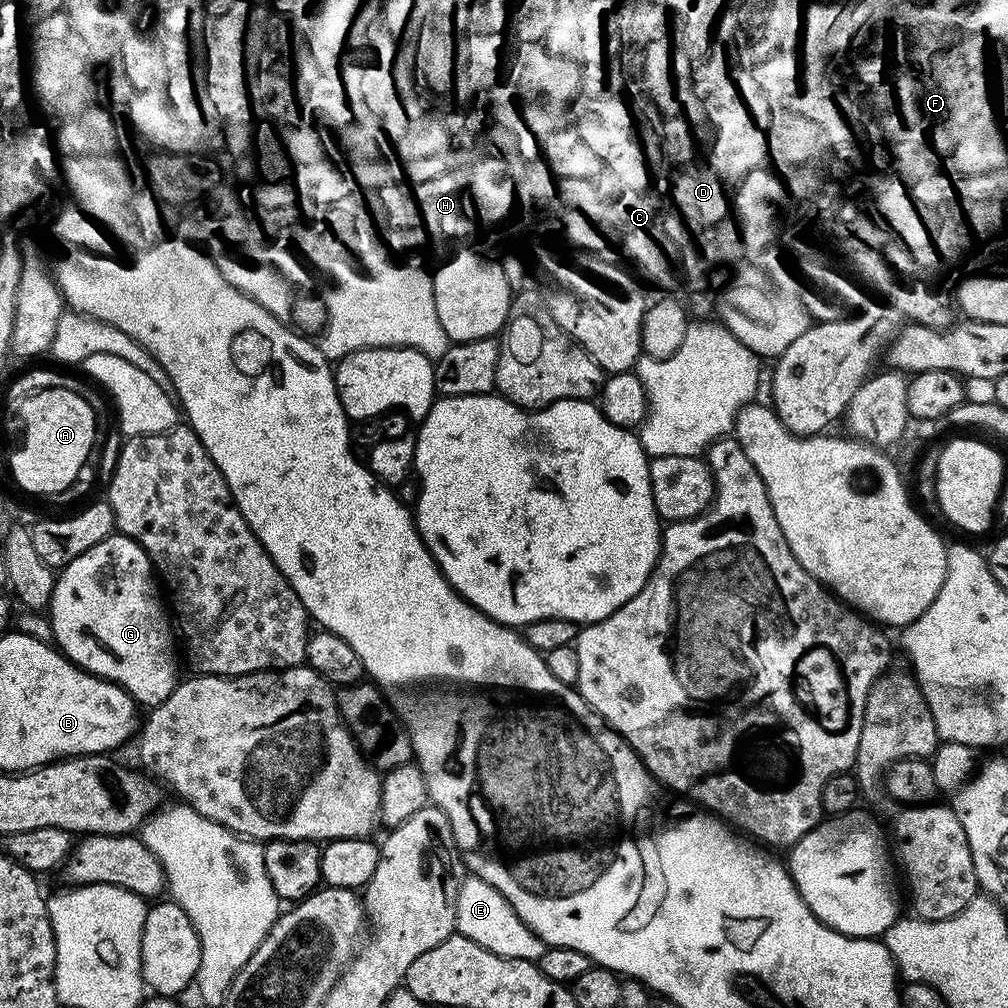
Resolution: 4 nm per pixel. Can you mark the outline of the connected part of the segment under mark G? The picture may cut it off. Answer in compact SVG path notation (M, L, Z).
M113 534L98 542L98 546L90 546L90 550L78 554L74 562L59 569L52 586L52 600L46 609L53 628L52 639L59 651L84 671L93 672L103 680L126 689L137 705L144 707L145 704L148 710L166 702L178 683L178 648L174 643L174 628L165 609L164 612L160 609L152 576L154 580L154 569L146 550L142 550L142 546L128 536Z

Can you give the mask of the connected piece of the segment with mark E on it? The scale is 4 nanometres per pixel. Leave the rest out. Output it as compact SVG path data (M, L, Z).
M465 875L460 889L455 889L456 932L459 935L478 942L478 946L490 949L494 954L505 956L511 960L530 960L539 962L546 947L544 941L528 929L514 914L510 902L490 886L481 876Z

